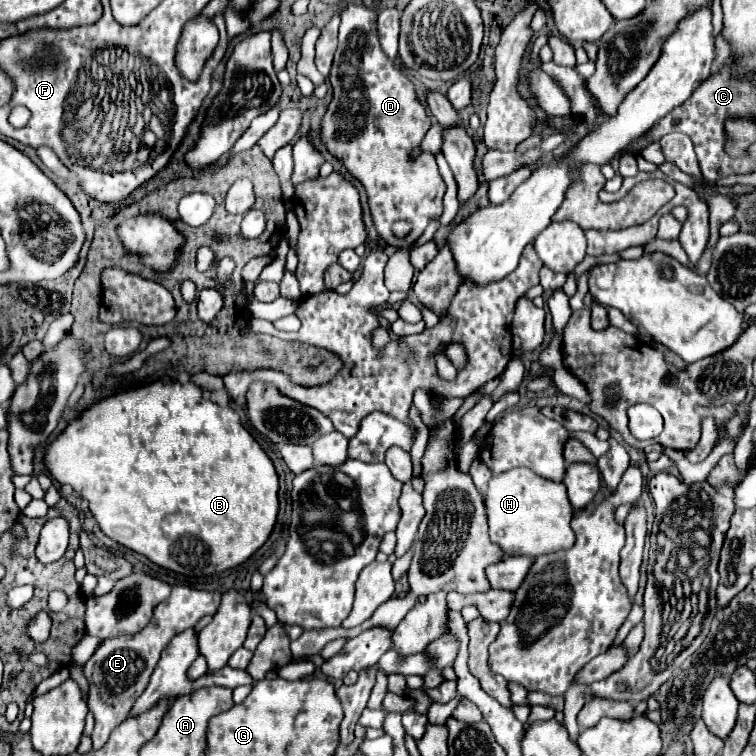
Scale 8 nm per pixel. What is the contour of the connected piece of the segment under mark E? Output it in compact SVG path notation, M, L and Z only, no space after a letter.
M174 586L172 594L160 602L154 608L152 620L148 626L144 626L136 634L120 634L116 638L106 638L98 644L96 652L90 656L90 660L84 666L84 676L88 680L88 708L94 714L94 732L92 732L92 742L94 748L102 748L110 732L126 720L134 700L140 696L140 692L146 688L150 674L160 660L162 650L170 644L170 640L180 634L182 630L194 628L194 624L206 616L214 614L216 608L220 606L221 592L194 590L188 586Z

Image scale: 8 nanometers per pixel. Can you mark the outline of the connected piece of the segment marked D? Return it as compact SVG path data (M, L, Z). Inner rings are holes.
M350 2L348 30L340 30L338 42L330 74L334 98L322 120L322 142L366 188L370 212L380 236L388 244L400 246L400 252L386 264L386 288L390 292L408 292L414 276L414 268L408 260L410 246L424 234L430 220L436 220L444 210L442 198L446 184L438 172L436 158L432 154L420 154L416 160L410 160L410 150L426 136L430 118L416 96L414 84L404 74L396 72L392 60L382 52L378 40L378 12L374 8ZM398 220L412 224L410 234L404 238L392 232L392 224Z

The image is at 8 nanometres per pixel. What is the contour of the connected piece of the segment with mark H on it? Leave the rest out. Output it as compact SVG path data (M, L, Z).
M514 468L494 476L488 484L486 508L490 540L500 544L506 554L536 558L570 548L576 542L576 536L570 528L574 508L568 500L566 486L562 482L536 476L534 472L528 472L528 468Z

